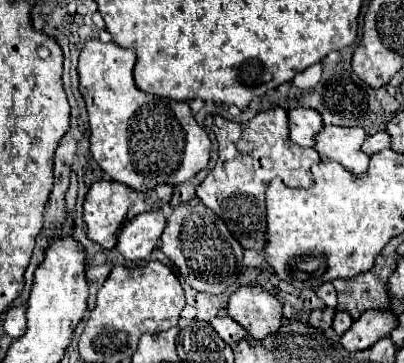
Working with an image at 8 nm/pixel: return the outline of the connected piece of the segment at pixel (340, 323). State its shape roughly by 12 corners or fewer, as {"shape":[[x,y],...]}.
{"shape":[[336,312],[332,330],[342,336],[352,324],[348,312]]}

